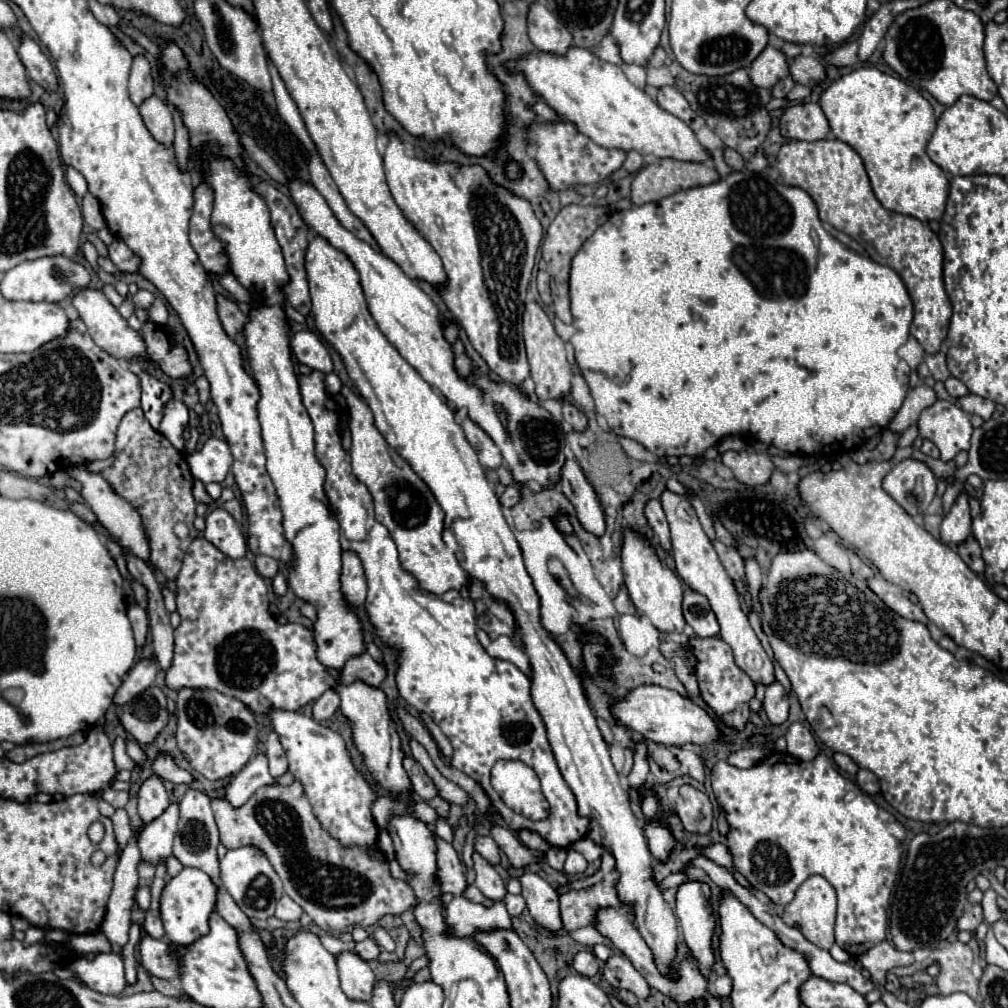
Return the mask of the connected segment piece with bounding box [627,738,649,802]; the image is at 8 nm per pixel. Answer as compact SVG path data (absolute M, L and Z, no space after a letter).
M639 738L635 742L635 764L633 764L631 774L627 776L629 788L631 788L631 800L633 802L639 800L639 788L645 784L647 774L649 774L649 754L647 754L645 742Z

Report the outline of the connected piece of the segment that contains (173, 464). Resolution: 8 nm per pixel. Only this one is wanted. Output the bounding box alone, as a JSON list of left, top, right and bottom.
[85,408,197,578]

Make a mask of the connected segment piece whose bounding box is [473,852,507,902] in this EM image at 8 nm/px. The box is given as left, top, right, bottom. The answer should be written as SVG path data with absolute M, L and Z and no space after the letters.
M473 852L473 862L475 862L475 872L477 872L477 880L475 880L475 886L491 900L499 902L505 898L507 890L505 890L505 884L501 880L501 876L495 872L495 868L479 854L479 852Z

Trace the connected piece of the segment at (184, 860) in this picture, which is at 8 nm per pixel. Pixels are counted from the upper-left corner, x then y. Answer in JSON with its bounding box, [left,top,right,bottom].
[173,790,221,888]

